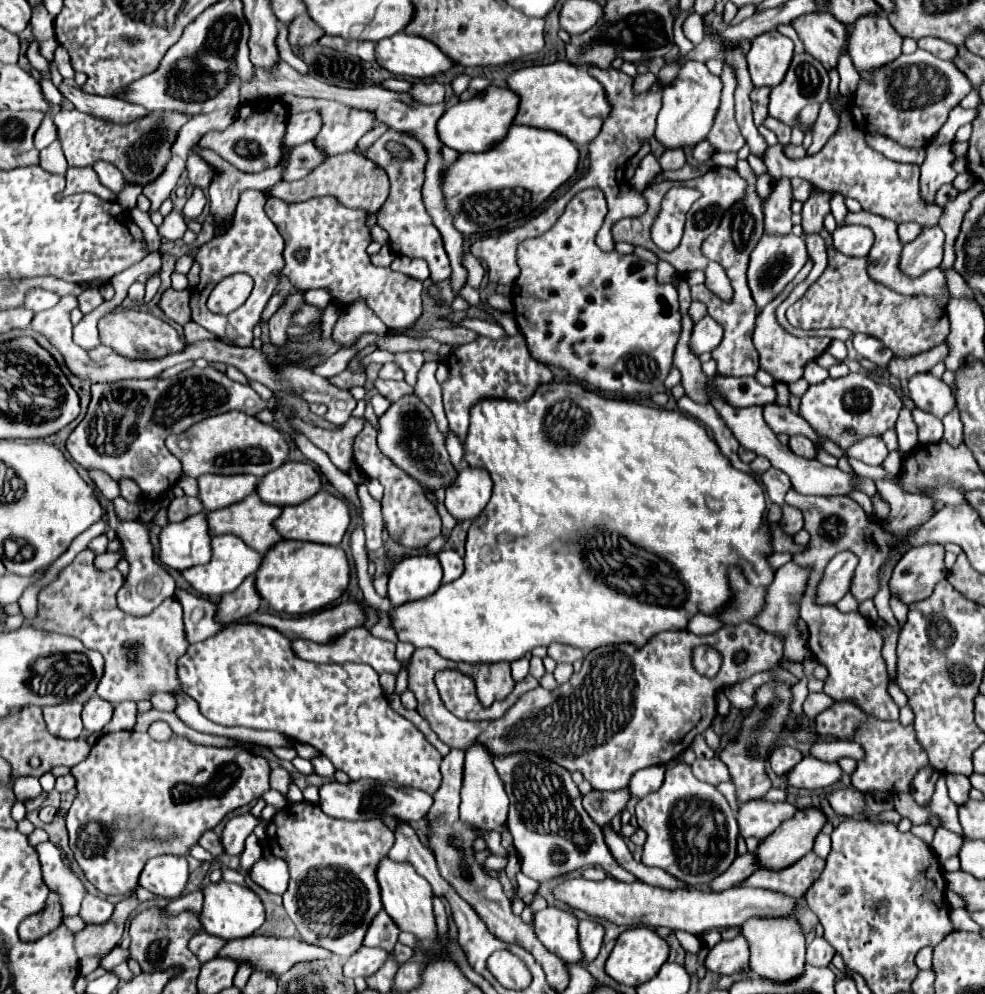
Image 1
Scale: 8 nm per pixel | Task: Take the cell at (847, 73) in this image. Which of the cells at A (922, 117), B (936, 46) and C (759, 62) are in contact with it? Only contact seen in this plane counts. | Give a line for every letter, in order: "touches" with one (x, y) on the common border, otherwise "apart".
A: touches (855, 89)
B: apart
C: apart

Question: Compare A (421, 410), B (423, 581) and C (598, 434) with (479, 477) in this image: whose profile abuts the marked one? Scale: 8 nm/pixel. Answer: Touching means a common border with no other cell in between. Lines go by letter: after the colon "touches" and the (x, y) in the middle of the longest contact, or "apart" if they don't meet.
A: touches (454, 481)
B: apart
C: touches (492, 485)

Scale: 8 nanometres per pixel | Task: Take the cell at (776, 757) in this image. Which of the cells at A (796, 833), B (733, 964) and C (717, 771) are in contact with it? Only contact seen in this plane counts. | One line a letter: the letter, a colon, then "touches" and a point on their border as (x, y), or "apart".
A: apart
B: apart
C: apart

